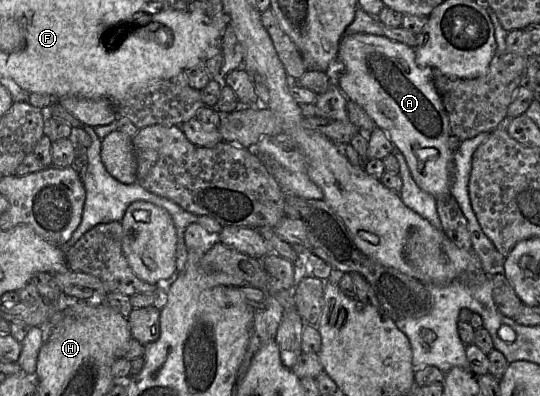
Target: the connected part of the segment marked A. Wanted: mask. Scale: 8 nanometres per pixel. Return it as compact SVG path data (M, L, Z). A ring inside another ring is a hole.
M365 33L344 34L337 59L343 64L343 71L338 77L342 93L348 100L361 106L373 120L375 127L388 135L394 147L403 154L418 187L435 198L450 194L454 152L448 147L448 138L451 135L449 118L433 82L433 68L417 64L414 48L390 40L384 35Z

